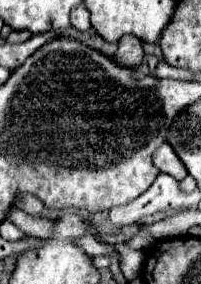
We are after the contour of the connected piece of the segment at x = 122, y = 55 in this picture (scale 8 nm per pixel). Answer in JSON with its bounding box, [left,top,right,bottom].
[116,34,144,66]

